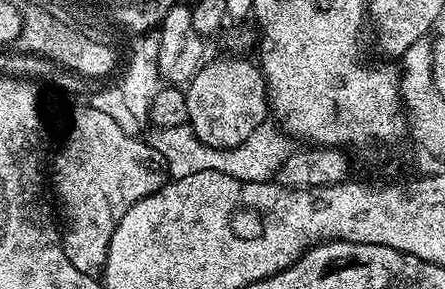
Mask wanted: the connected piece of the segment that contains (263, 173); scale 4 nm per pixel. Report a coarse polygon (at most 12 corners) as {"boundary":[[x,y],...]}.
{"boundary":[[275,124],[232,150],[202,144],[189,125],[146,141],[172,178],[213,170],[266,182],[294,151]]}

